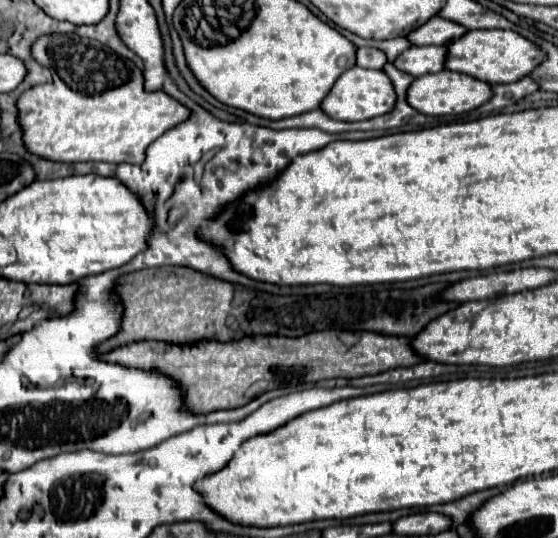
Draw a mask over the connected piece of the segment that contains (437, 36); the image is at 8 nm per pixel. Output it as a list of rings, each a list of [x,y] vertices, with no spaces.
[[[435,16],[433,20],[419,26],[417,32],[411,32],[407,38],[415,46],[427,46],[427,44],[445,44],[447,46],[453,40],[459,40],[465,32],[467,32],[467,28],[463,28],[461,24]]]

